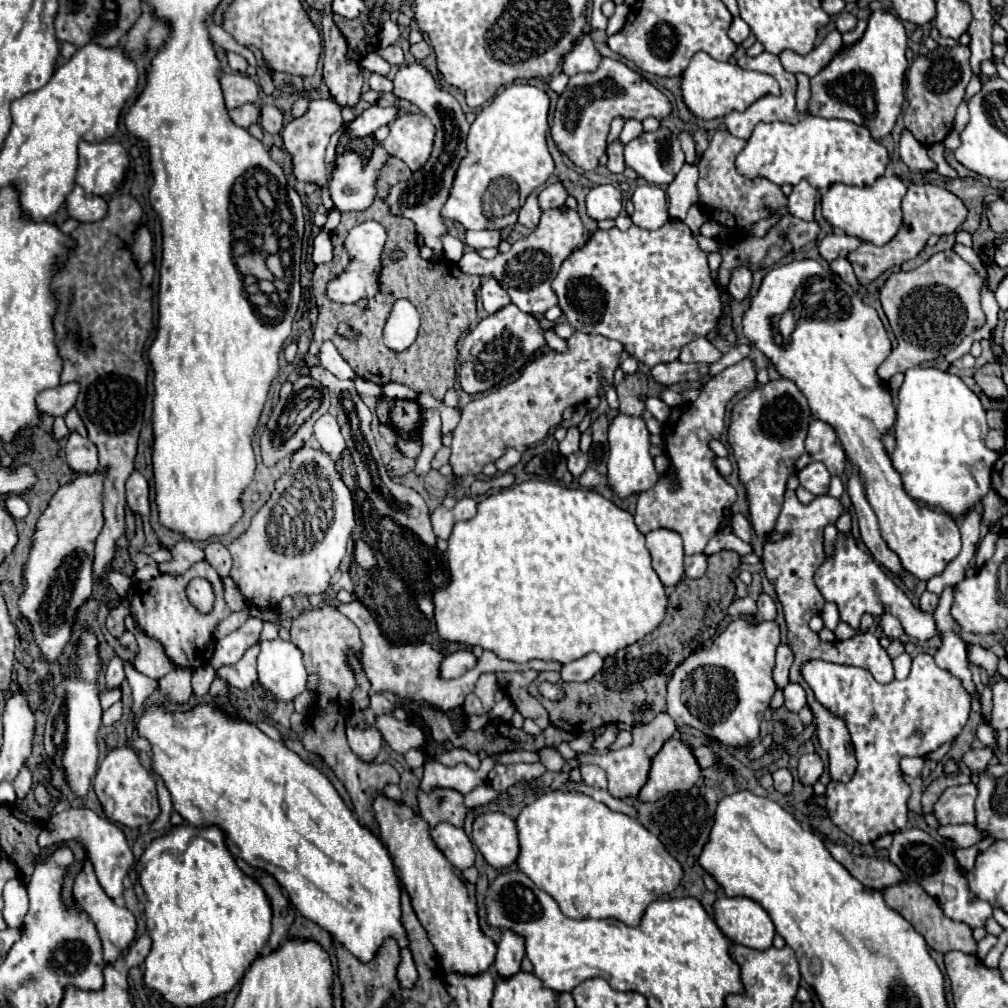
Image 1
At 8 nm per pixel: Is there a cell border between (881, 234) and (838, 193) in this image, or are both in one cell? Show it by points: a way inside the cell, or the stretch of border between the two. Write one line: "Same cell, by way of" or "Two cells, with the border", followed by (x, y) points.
Same cell, by way of (858, 216)

